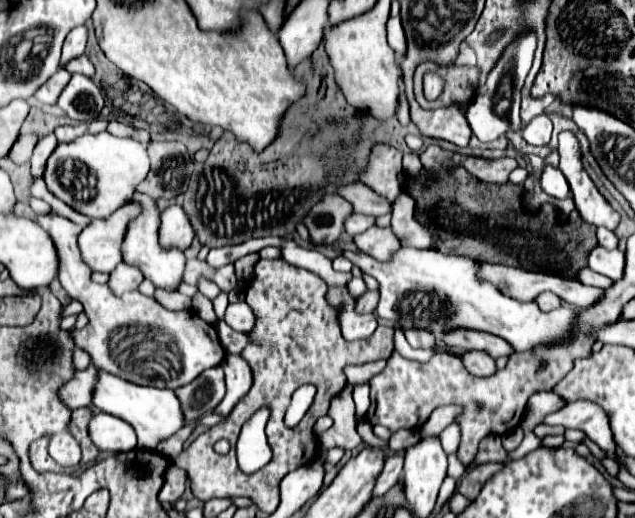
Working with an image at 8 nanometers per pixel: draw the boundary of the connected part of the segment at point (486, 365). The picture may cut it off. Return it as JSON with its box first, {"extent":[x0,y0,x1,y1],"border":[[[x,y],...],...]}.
{"extent":[461,351,495,377],"border":[[[469,351],[469,353],[463,353],[461,355],[461,361],[463,361],[463,367],[471,373],[471,375],[477,375],[477,377],[487,377],[491,373],[495,373],[495,359],[491,359],[487,353],[483,351]]]}

